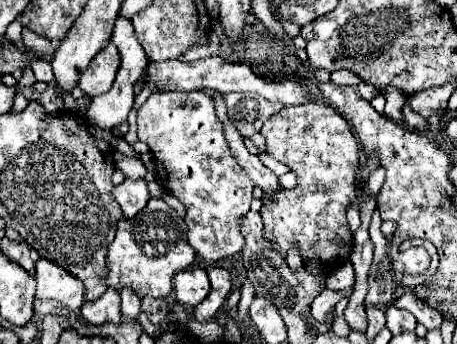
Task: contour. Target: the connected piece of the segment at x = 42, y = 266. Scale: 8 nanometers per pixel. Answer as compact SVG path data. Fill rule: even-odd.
M40 258L36 262L36 298L42 300L58 300L66 308L70 308L76 316L80 316L80 304L84 302L84 284L72 274L50 260Z

